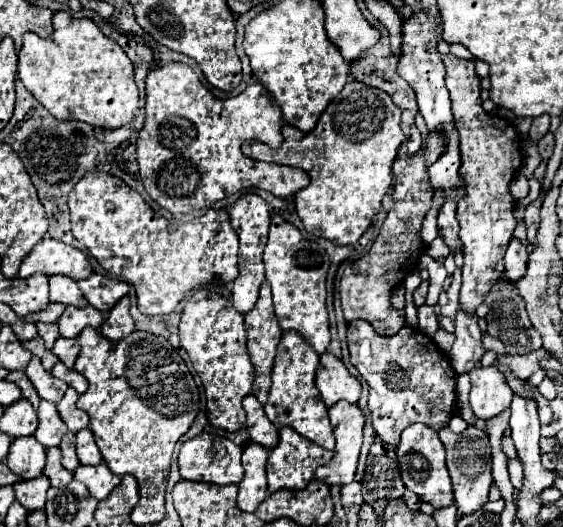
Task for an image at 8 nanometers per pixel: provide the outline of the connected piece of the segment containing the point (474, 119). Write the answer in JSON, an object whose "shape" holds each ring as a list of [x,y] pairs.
{"shape":[[[448,55],[444,57],[444,65],[452,115],[460,133],[460,173],[466,185],[466,197],[458,205],[460,239],[464,243],[460,309],[468,315],[474,315],[478,305],[490,293],[492,285],[504,273],[504,253],[516,229],[516,219],[512,213],[514,199],[508,185],[522,165],[522,151],[520,135],[516,135],[516,129],[498,129],[494,125],[494,119],[484,111],[480,101],[480,79],[476,77],[474,61],[462,61]]]}

